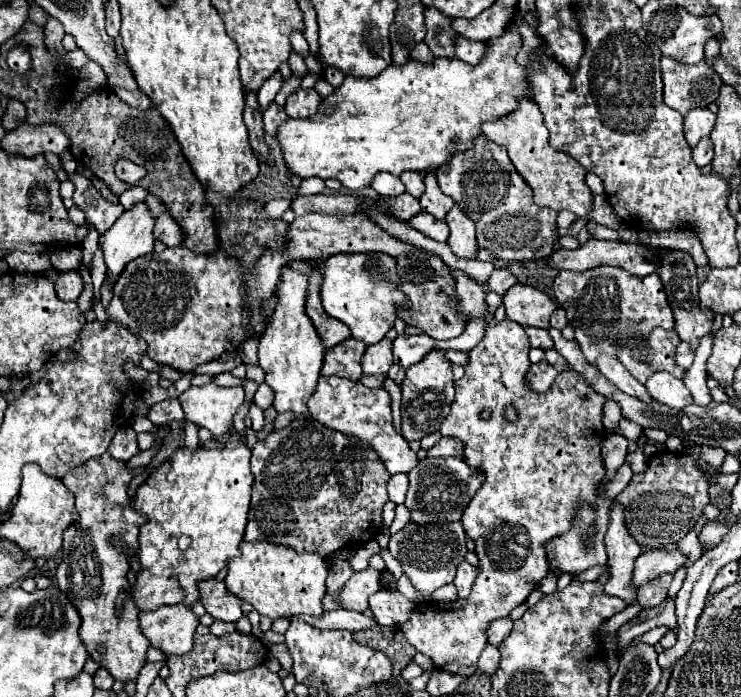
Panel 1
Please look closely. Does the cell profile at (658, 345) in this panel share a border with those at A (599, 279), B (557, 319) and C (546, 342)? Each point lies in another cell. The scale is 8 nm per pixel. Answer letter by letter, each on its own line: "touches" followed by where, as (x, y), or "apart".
A: touches (658, 327)
B: apart
C: apart

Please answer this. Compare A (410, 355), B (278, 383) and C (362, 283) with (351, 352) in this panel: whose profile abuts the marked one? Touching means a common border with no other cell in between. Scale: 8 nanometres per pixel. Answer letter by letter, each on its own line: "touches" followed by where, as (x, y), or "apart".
A: apart
B: touches (322, 361)
C: touches (359, 339)

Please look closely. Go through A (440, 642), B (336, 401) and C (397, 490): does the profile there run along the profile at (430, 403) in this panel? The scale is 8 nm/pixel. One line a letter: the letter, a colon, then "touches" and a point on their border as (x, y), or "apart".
A: touches (449, 406)
B: touches (404, 437)
C: apart

